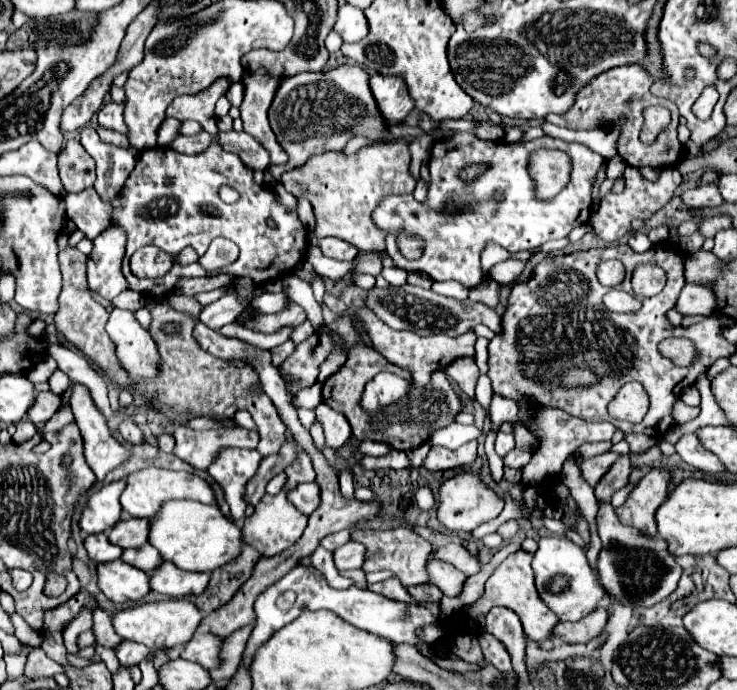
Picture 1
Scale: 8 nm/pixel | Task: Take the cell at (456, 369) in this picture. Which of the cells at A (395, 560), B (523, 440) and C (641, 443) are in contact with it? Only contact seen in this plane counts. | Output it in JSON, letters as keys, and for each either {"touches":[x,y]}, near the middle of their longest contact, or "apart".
{"A":"apart","B":"apart","C":"apart"}

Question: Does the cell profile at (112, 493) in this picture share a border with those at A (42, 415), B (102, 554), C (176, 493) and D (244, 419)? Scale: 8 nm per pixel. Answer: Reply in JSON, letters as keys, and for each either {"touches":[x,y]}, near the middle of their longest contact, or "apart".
{"A":"apart","B":{"touches":[96,533]},"C":{"touches":[120,495]},"D":"apart"}

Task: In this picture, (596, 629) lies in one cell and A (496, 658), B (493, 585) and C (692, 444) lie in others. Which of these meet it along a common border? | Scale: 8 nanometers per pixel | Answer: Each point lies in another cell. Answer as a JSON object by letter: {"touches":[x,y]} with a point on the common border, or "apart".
{"A":"apart","B":{"touches":[553,630]},"C":"apart"}

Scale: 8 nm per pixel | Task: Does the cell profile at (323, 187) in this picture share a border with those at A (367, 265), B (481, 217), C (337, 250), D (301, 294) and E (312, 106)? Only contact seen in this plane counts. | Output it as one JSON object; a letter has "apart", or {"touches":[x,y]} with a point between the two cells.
{"A":{"touches":[372,251]},"B":{"touches":[376,207]},"C":{"touches":[337,238]},"D":"apart","E":{"touches":[314,155]}}

